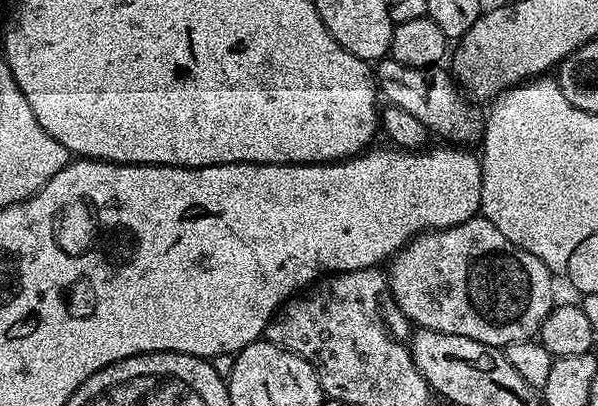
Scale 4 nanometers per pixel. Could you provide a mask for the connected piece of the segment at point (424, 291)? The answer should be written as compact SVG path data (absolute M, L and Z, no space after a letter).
M484 216L468 218L467 221L460 222L457 226L446 230L430 230L418 235L405 249L393 255L387 266L387 277L391 287L391 297L396 300L397 307L401 309L401 313L409 319L410 323L426 330L447 332L451 336L467 336L467 340L479 340L479 344L498 348L510 346L519 340L536 339L540 335L543 320L547 320L547 316L555 305L555 299L553 299L554 271L549 270L547 264L543 264L543 260L531 256L531 252L511 244L511 240L507 240L507 236L503 236L503 232L499 232L499 228L495 228L495 224L491 224L491 220L487 220Z

